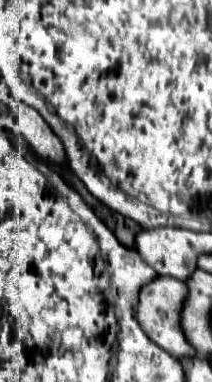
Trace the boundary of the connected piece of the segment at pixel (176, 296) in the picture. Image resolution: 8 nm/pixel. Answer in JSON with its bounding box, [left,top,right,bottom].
[135,277,195,359]

